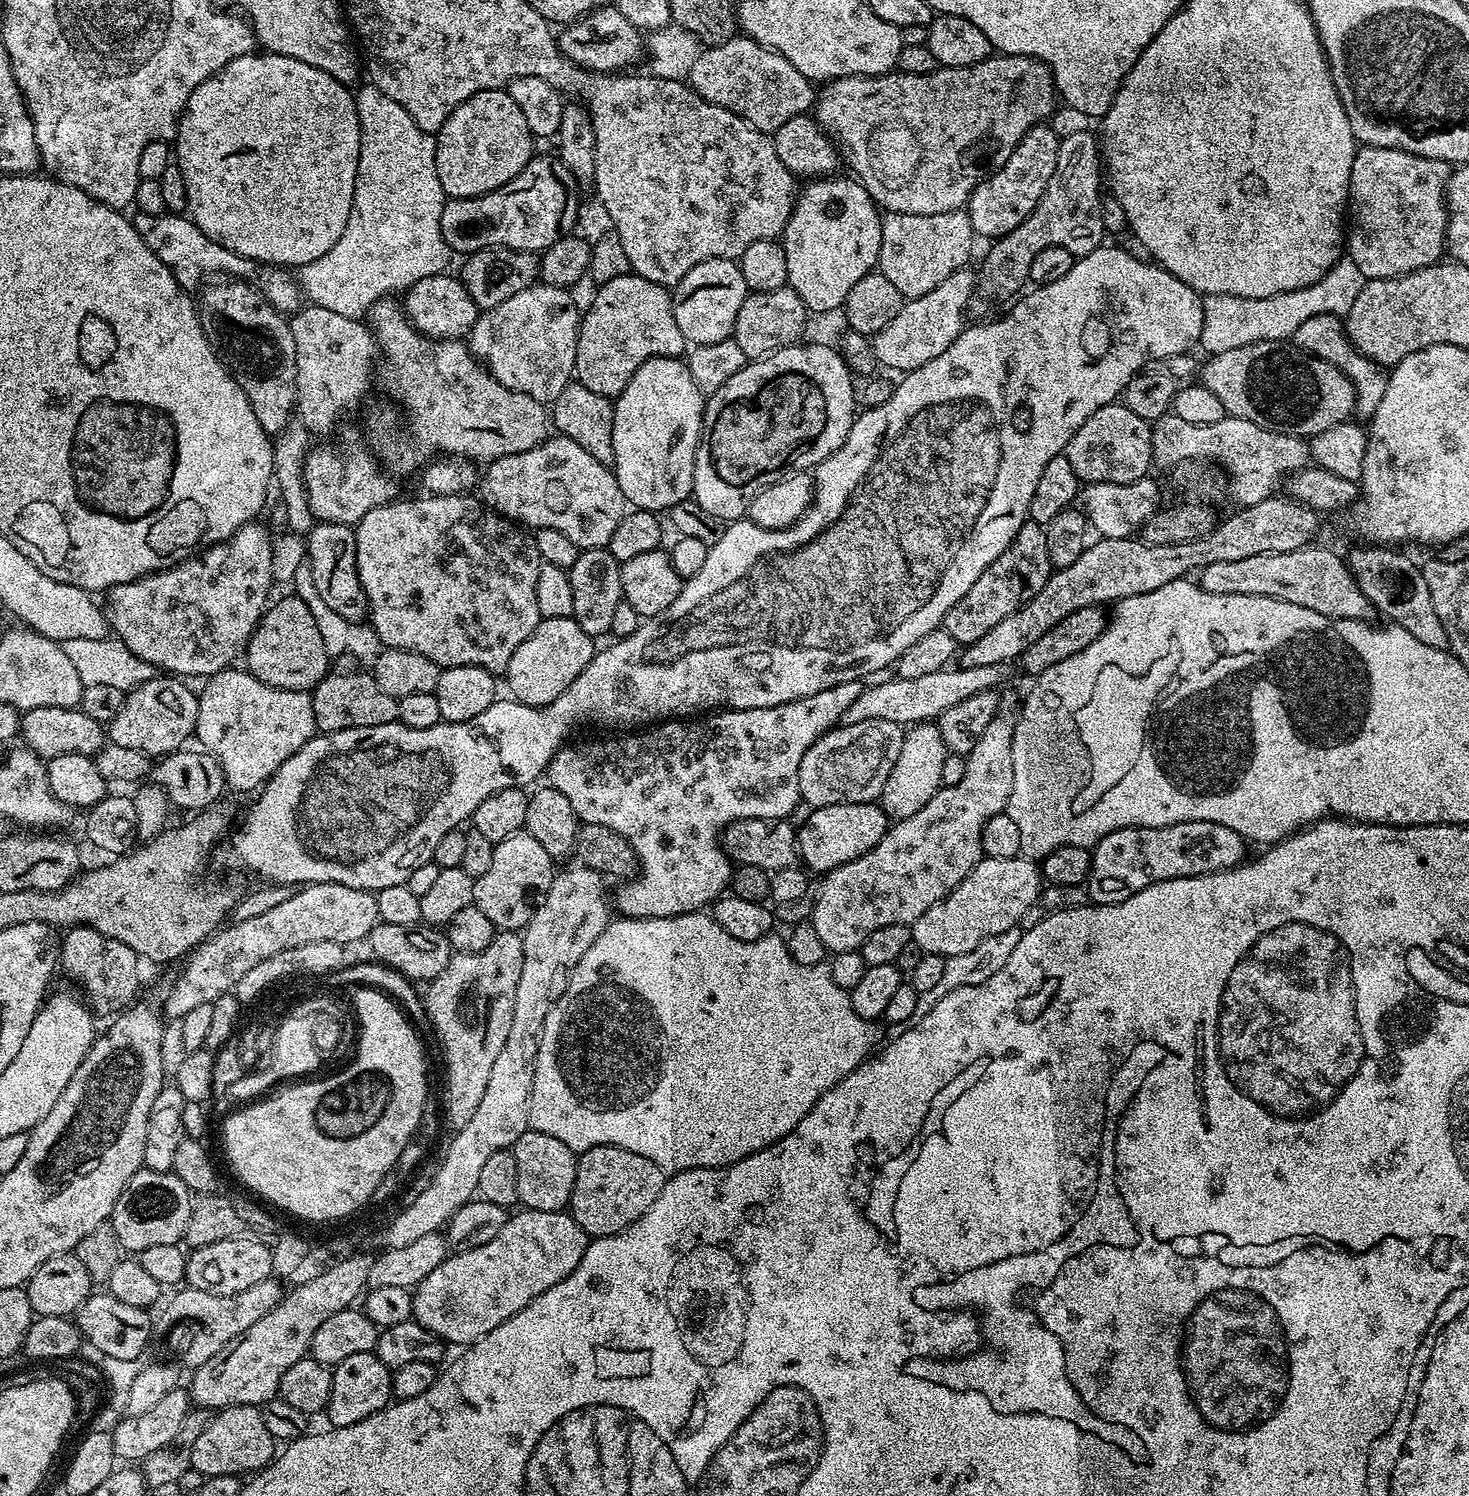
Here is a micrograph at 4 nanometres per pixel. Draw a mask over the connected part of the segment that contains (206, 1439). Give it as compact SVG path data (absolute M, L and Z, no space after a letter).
M239 1404L233 1408L221 1408L212 1421L198 1434L194 1450L190 1450L192 1468L205 1476L238 1476L244 1472L255 1474L268 1467L278 1452L278 1442L266 1430L260 1408L250 1404Z

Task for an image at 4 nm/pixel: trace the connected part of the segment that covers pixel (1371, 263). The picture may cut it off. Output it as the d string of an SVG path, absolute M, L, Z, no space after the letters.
M1365 144L1357 147L1354 154L1354 166L1350 166L1350 186L1348 187L1348 202L1346 205L1346 256L1362 270L1365 281L1394 278L1402 274L1410 274L1414 270L1422 270L1426 266L1437 263L1445 255L1448 238L1448 180L1452 177L1453 169L1444 160L1426 158L1418 154L1410 154L1406 150L1394 150L1386 146L1370 146Z

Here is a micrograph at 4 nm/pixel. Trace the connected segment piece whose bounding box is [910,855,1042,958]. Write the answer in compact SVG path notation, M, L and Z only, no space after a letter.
M1021 855L982 858L948 897L930 906L922 918L912 923L912 943L918 945L921 953L929 952L945 958L966 954L966 950L974 950L978 942L1017 927L1021 923L1019 920L1032 907L1037 907L1041 891L1042 868L1037 861Z

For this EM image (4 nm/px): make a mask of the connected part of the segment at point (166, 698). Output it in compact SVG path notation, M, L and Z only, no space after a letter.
M156 674L153 680L145 679L125 695L124 704L107 725L107 739L153 758L181 751L187 745L184 743L193 739L200 701L199 695L184 684L187 683L183 679L171 674Z

